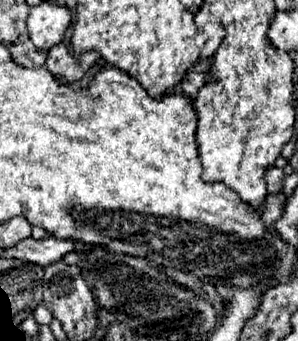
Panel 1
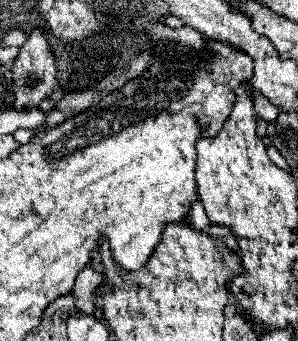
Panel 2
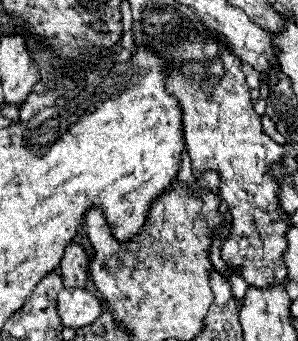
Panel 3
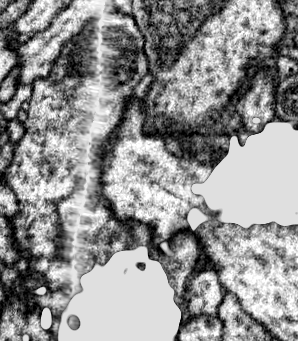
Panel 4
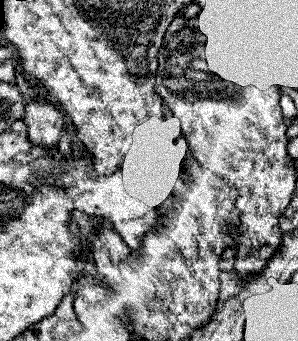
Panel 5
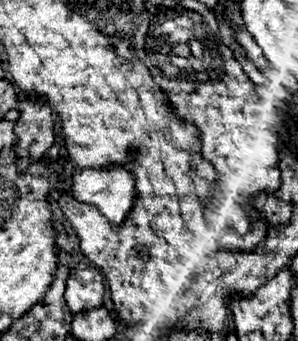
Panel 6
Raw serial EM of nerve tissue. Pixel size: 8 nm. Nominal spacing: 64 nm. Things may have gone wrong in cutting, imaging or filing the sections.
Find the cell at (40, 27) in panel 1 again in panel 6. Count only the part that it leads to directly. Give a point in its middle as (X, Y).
(93, 327)

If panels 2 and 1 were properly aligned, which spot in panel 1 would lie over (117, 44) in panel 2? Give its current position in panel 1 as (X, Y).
(159, 295)

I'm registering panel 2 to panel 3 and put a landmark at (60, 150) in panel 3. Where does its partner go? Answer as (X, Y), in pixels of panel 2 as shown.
(71, 169)

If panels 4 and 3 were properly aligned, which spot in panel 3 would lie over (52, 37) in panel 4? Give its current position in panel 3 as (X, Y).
(221, 11)

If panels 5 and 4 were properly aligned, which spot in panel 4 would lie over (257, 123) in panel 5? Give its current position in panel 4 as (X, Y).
(53, 107)

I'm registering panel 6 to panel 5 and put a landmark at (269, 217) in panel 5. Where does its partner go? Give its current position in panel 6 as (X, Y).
(258, 205)

